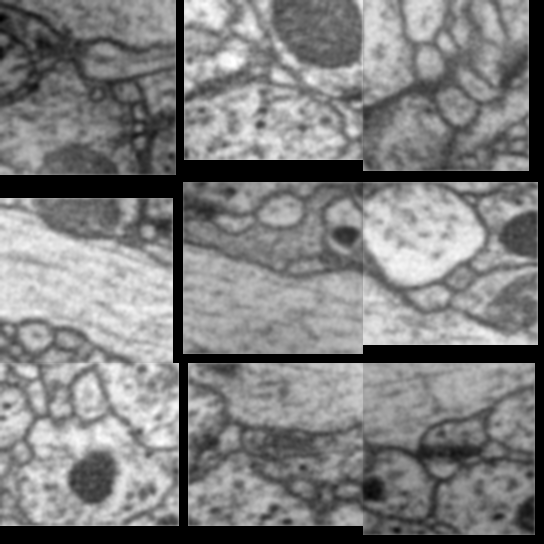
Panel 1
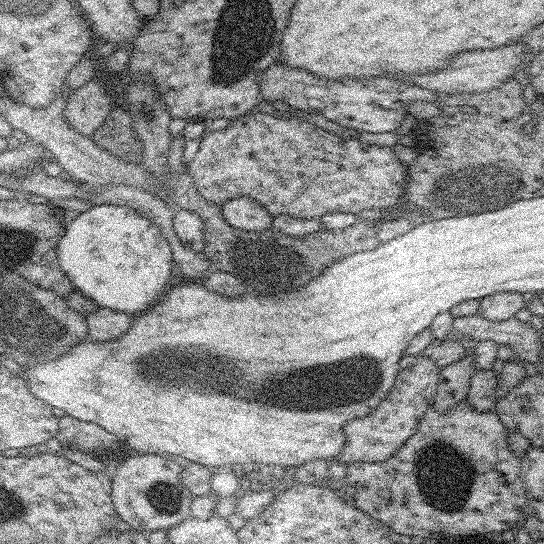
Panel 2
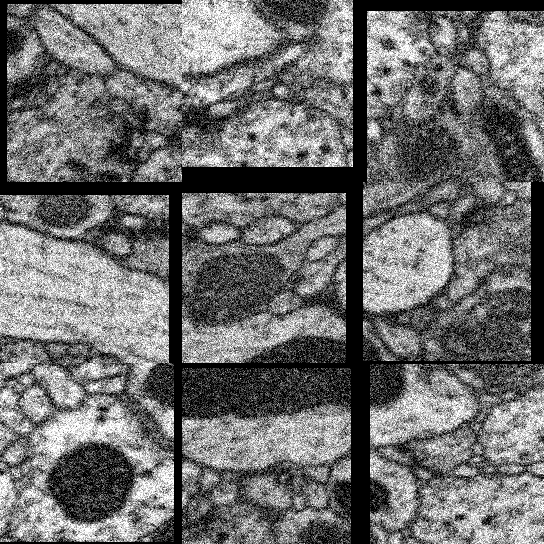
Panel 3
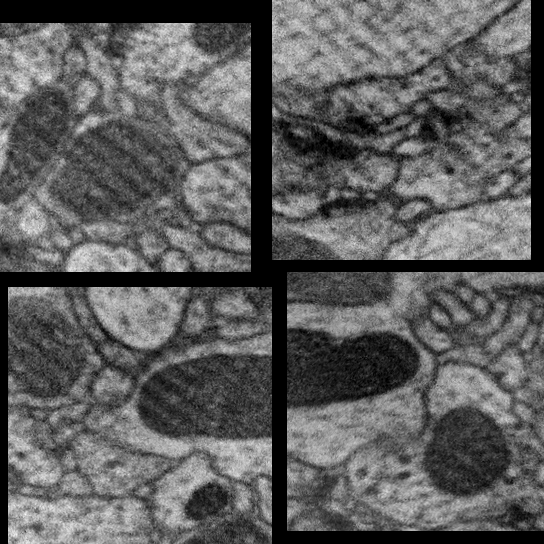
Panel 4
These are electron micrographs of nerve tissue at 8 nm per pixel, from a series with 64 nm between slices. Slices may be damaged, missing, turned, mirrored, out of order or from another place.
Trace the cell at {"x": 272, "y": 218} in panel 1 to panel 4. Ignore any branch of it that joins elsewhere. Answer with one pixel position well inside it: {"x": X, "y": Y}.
{"x": 226, "y": 237}

